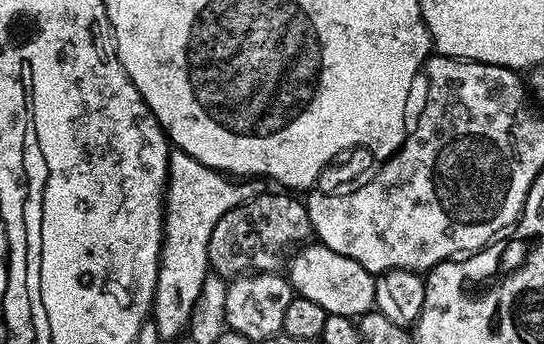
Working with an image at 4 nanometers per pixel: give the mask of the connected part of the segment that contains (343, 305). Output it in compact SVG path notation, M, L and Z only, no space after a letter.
M319 241L301 246L291 256L286 267L286 278L296 295L322 305L322 309L328 314L359 317L373 310L376 301L376 281L372 272L362 269L362 265L358 265L358 261L350 257L342 257L342 253L334 253L334 249L324 246Z

